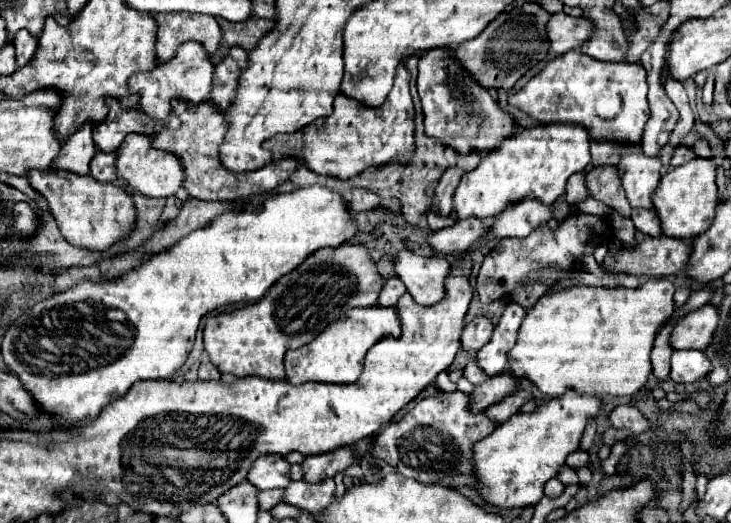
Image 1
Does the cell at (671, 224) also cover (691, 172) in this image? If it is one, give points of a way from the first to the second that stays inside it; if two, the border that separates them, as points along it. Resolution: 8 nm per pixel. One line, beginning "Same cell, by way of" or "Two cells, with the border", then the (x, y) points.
Same cell, by way of (677, 213), (675, 203)

